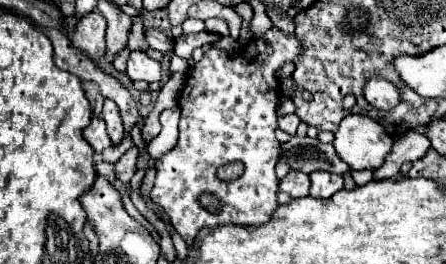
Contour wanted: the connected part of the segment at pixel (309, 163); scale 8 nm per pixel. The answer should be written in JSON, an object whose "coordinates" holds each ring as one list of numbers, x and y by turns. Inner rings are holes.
{"coordinates":[[291,135,291,139,281,145,279,159,291,165,291,169,303,173,313,173,317,169,337,175,349,173,349,165,345,165,345,161,337,157,333,143,321,143,317,137,309,135]]}

